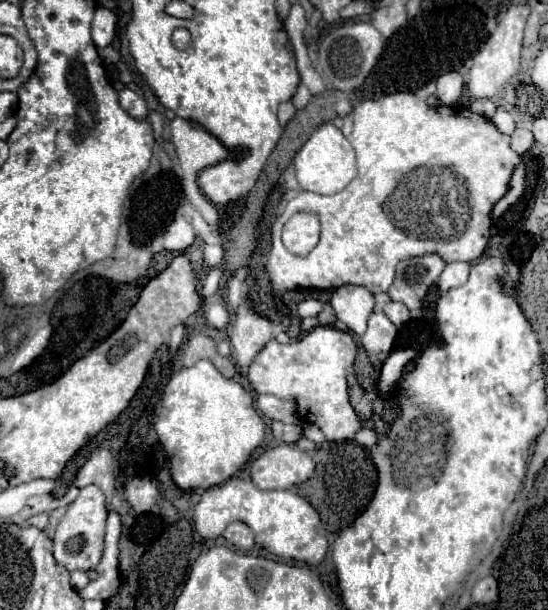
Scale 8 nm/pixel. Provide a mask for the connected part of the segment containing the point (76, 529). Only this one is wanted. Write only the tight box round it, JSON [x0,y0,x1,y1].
[53,486,107,570]

